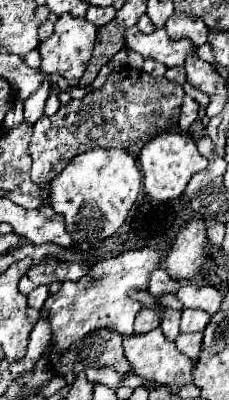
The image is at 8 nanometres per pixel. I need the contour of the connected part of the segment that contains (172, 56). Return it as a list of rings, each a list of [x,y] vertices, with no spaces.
[[[133,26],[125,32],[125,46],[139,52],[143,58],[149,56],[165,64],[167,68],[181,68],[185,58],[195,52],[195,46],[193,42],[189,42],[189,38],[171,40],[163,28],[153,30],[151,34],[141,34],[141,32],[135,32],[135,26]]]

